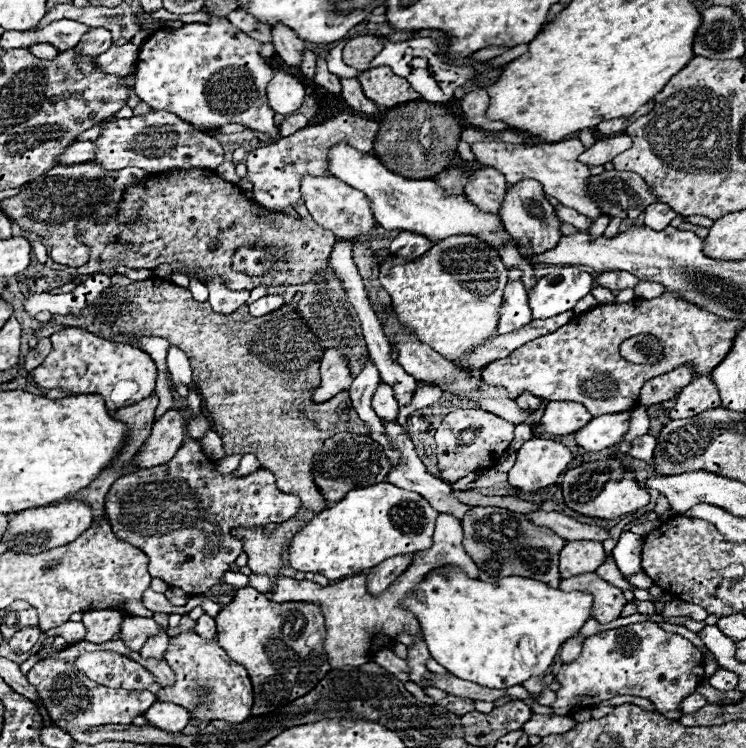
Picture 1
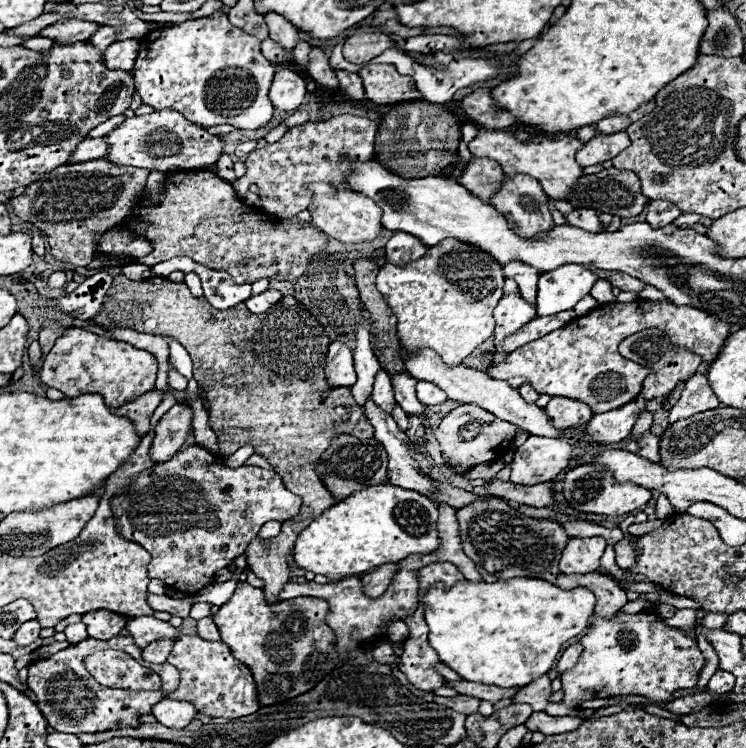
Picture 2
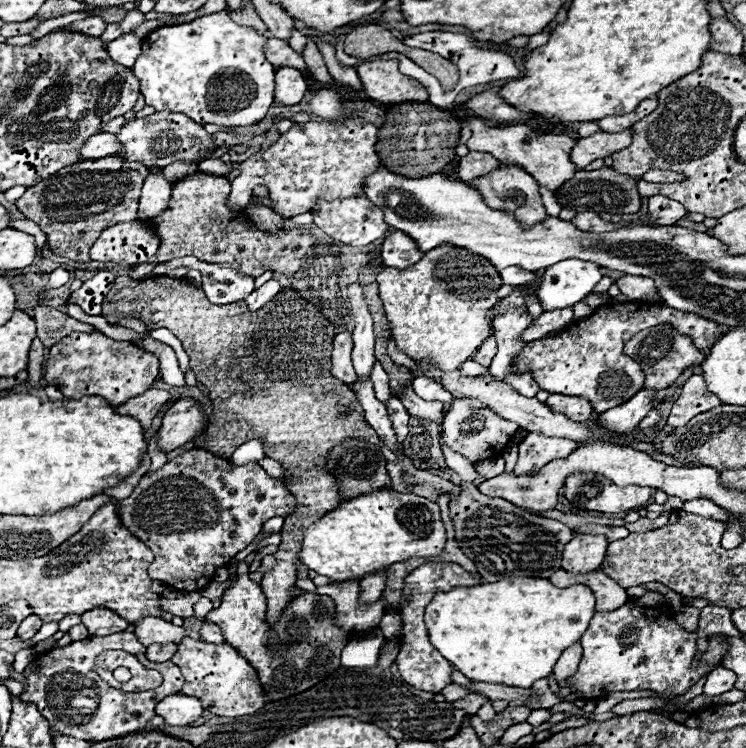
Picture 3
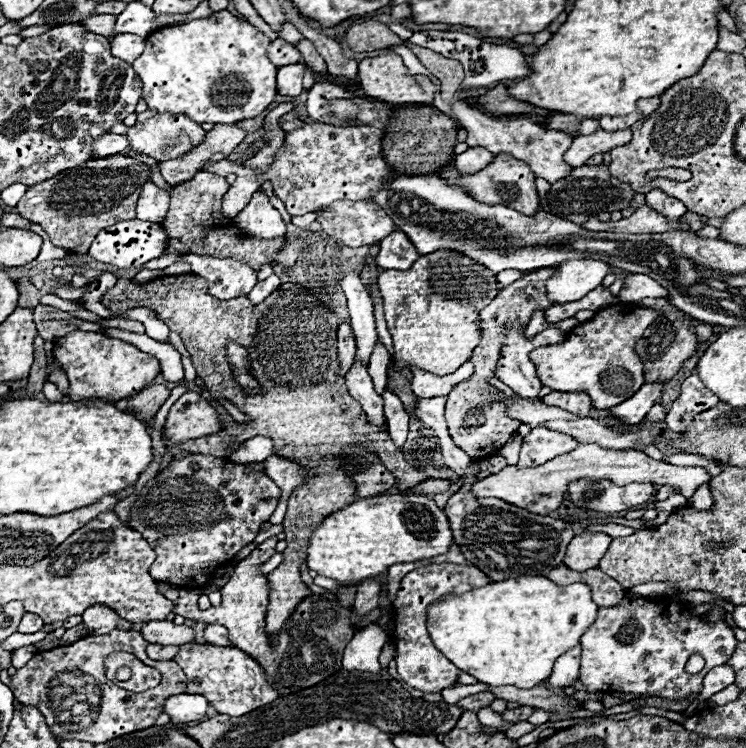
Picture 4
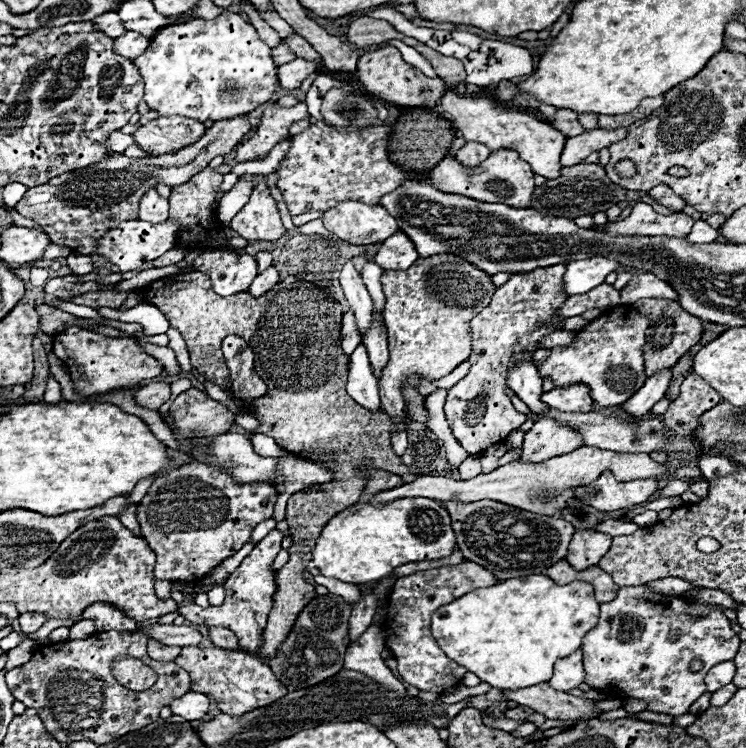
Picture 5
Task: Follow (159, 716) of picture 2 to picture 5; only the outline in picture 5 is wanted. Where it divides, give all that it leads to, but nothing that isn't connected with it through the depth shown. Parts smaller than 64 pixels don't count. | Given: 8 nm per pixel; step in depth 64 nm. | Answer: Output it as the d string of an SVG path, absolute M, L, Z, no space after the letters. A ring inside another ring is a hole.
M186 692L178 700L170 702L170 710L184 720L202 720L210 708L210 698L200 692Z

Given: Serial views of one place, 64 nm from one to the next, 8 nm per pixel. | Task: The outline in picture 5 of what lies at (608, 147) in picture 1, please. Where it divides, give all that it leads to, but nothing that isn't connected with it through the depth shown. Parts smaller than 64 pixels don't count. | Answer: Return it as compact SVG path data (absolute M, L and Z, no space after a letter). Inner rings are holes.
M596 128L592 132L584 132L580 136L574 136L566 142L566 148L562 152L562 166L580 164L592 152L600 152L602 148L608 148L610 144L616 144L618 140L624 140L626 136L628 136L628 132L624 128L622 130Z

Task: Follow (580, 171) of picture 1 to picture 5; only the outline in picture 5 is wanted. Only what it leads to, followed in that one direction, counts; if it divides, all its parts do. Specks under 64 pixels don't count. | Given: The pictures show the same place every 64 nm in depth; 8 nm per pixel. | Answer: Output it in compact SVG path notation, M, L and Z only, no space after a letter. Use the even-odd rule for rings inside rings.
M446 92L442 96L442 108L446 118L454 124L456 130L460 130L468 140L476 140L486 144L492 152L496 150L516 150L522 160L526 160L532 166L534 174L544 176L546 180L558 178L562 164L560 164L560 154L562 148L568 140L562 132L552 128L546 122L540 122L520 110L510 110L500 106L490 94L472 98L472 96L460 96L456 92Z

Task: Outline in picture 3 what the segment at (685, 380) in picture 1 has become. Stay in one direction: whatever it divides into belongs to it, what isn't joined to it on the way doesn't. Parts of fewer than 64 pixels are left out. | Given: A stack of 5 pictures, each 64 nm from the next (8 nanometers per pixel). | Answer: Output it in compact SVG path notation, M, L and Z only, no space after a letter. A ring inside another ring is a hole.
M662 324L638 332L634 338L628 340L624 352L626 352L626 356L630 356L632 360L636 360L636 362L640 362L644 366L644 374L646 374L644 388L652 388L654 392L666 390L668 386L674 384L674 380L686 368L700 366L702 360L706 358L698 348L694 348L694 344L692 344L692 340L688 336L674 334L672 326L662 326Z

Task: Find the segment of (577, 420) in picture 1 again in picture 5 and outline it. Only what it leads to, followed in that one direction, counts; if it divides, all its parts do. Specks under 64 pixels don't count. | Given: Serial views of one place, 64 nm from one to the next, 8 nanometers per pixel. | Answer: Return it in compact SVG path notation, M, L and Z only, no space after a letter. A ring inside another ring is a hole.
M574 384L570 388L554 388L542 396L550 408L566 412L590 412L594 400L590 398L590 388L584 384Z

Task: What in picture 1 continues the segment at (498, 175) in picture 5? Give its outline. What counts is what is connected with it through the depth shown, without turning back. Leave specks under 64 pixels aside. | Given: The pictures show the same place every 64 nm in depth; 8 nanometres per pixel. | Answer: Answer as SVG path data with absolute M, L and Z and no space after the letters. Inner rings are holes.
M522 180L520 184L514 184L506 190L506 198L500 208L500 218L510 236L518 242L520 254L524 258L536 256L538 252L548 252L550 248L558 246L558 240L562 238L560 232L560 220L554 214L554 208L550 202L544 198L542 186L536 184L534 180Z

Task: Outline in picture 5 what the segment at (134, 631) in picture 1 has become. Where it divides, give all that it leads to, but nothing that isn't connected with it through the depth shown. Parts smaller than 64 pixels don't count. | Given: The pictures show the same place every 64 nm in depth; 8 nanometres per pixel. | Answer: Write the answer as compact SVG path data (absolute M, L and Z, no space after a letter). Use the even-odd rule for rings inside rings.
M152 624L148 636L166 644L166 646L198 646L202 636L198 630L190 626L174 626L174 624Z

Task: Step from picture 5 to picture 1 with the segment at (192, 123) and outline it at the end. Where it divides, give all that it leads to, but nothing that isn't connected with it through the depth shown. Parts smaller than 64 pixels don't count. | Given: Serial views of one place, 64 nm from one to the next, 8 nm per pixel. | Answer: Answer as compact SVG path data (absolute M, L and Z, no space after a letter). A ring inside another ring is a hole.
M148 112L142 116L112 120L100 130L94 146L96 156L92 162L106 170L122 170L126 166L138 166L150 174L170 168L216 170L224 162L224 148L212 134L194 130L172 112Z

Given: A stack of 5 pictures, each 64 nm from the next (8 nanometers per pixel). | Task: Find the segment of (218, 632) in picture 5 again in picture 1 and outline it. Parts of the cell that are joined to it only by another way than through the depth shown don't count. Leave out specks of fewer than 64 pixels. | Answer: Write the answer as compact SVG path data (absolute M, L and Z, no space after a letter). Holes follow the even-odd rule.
M202 614L202 616L196 620L196 634L202 636L202 638L216 638L214 618L208 616L208 614Z

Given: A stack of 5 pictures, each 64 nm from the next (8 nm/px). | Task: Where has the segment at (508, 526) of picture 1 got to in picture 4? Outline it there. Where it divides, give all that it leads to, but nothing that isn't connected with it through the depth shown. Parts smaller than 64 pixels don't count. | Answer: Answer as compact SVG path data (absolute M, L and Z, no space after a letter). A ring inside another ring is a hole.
M428 398L428 400L418 400L414 414L418 420L428 424L440 438L444 462L460 476L464 476L464 484L454 494L444 512L450 520L450 528L454 534L454 542L462 548L462 554L470 564L486 572L490 580L500 582L506 578L518 578L518 576L546 576L550 568L556 568L562 564L566 546L574 538L574 530L568 522L550 518L550 516L540 516L540 514L530 514L522 508L516 508L512 504L506 504L504 500L498 498L478 498L470 496L470 484L476 480L476 472L470 470L470 458L466 452L456 448L450 440L448 426L444 422L444 404L446 398Z

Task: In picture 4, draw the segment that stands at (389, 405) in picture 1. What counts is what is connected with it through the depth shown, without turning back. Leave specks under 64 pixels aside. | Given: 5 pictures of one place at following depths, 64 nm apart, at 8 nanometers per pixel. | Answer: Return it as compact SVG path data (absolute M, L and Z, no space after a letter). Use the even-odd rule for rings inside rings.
M376 344L374 346L374 352L372 352L372 358L370 358L370 364L368 364L368 372L372 376L372 382L374 382L374 388L378 394L382 394L386 390L386 382L388 382L388 376L386 376L386 368L388 368L388 362L390 362L390 354L386 352L384 344Z

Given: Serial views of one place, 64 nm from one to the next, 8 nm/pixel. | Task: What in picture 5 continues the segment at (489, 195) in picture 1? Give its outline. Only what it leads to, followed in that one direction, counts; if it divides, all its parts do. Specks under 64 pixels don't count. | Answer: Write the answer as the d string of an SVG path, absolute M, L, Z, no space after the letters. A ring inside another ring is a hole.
M466 142L464 148L460 148L456 154L456 160L460 164L466 164L470 168L482 164L482 160L486 160L486 156L490 156L490 150L484 146L484 144L478 144L478 142Z

